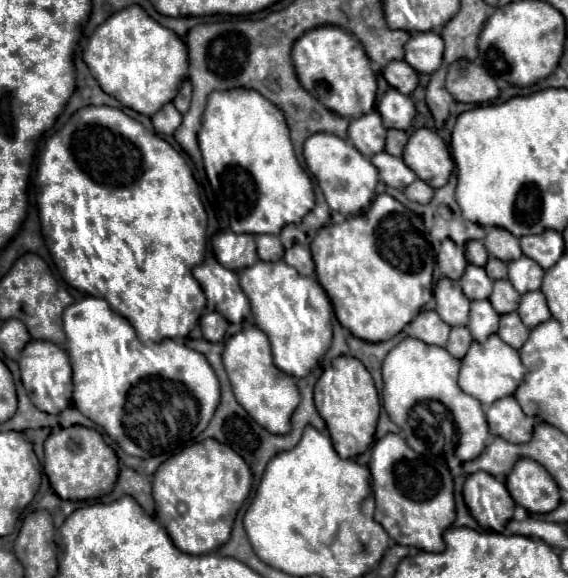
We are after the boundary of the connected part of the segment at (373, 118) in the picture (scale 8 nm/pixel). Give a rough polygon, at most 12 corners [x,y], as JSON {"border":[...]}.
{"border":[[377,112],[353,118],[349,140],[365,158],[383,152],[385,132]]}

